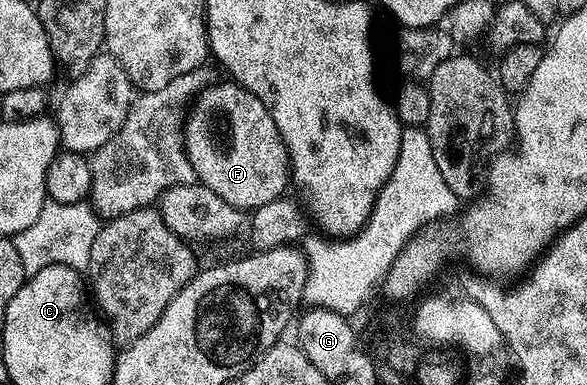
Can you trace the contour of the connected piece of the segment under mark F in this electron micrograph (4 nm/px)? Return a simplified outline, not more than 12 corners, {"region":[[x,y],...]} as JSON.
{"region":[[210,83],[184,121],[197,180],[239,210],[290,187],[269,107]]}

